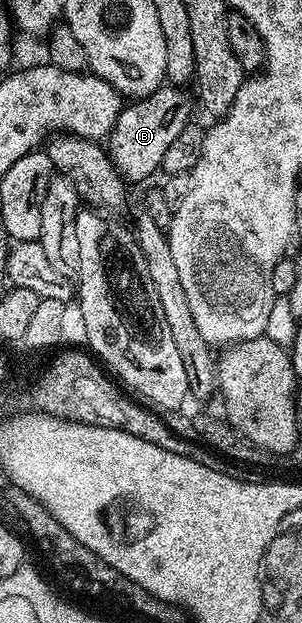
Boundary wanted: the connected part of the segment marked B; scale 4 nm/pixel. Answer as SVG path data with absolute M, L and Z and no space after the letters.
M163 85L151 95L135 98L123 106L108 136L110 159L114 162L114 168L122 174L123 180L130 182L131 179L138 183L161 168L168 145L172 145L172 140L192 122L190 99L186 93L183 88Z

